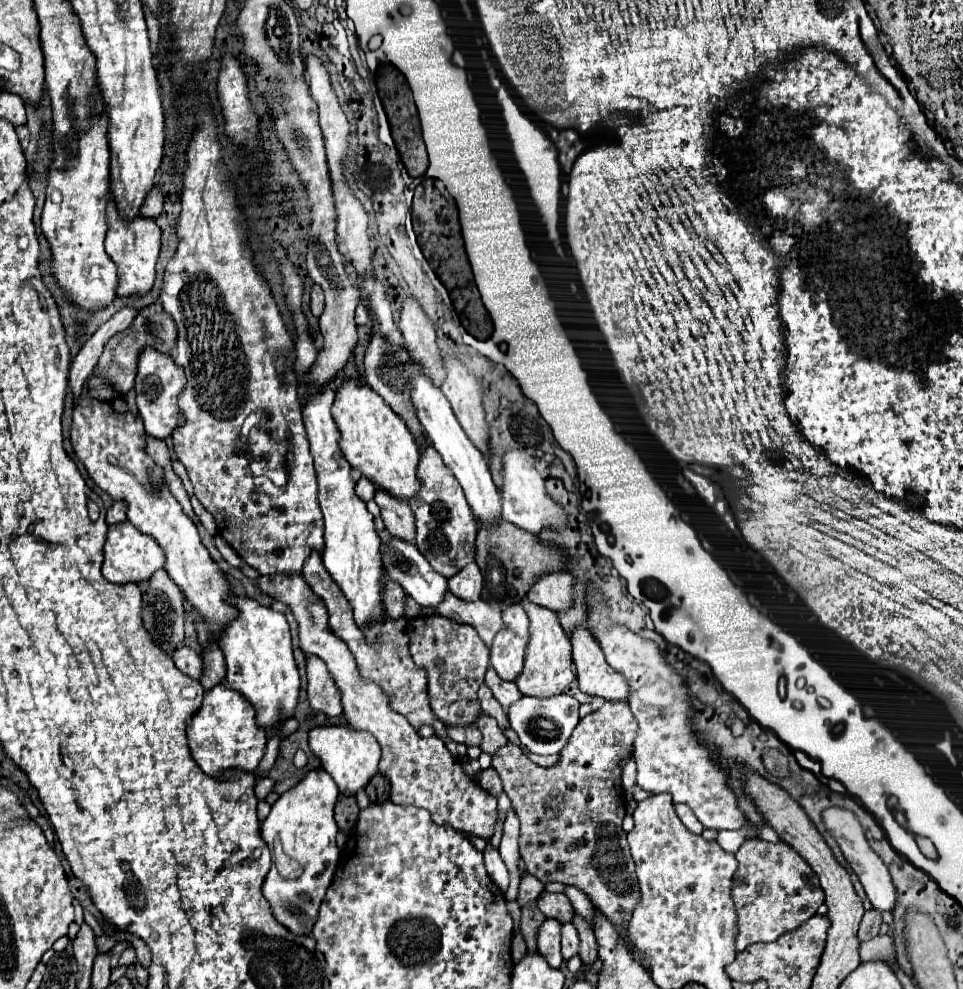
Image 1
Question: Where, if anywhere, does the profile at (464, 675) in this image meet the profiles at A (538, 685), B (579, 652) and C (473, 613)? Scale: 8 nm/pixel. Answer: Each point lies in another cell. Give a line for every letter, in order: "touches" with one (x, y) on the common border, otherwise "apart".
A: apart
B: apart
C: touches (465, 624)

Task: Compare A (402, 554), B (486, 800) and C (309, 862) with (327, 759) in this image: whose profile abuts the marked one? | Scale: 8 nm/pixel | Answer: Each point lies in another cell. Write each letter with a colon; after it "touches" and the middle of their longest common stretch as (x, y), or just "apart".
A: apart
B: touches (374, 738)
C: touches (332, 778)

